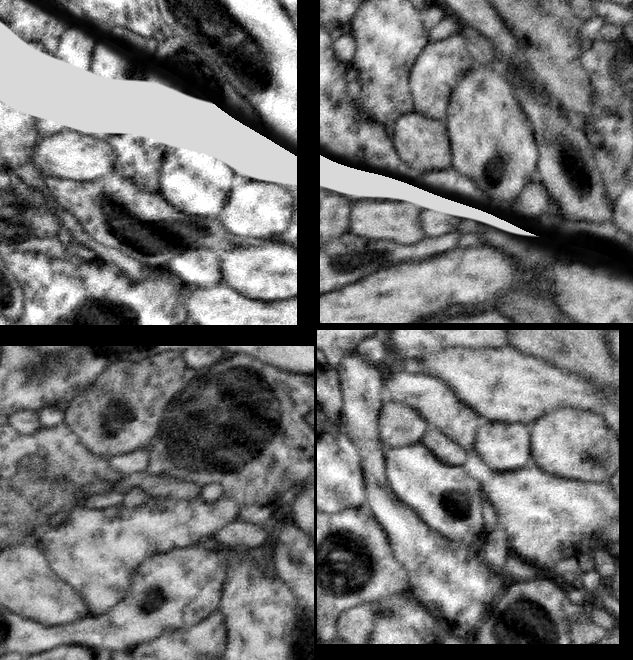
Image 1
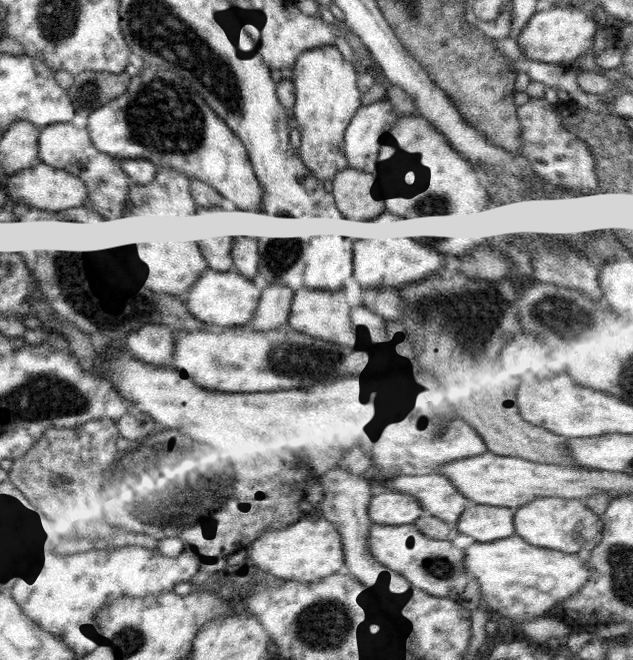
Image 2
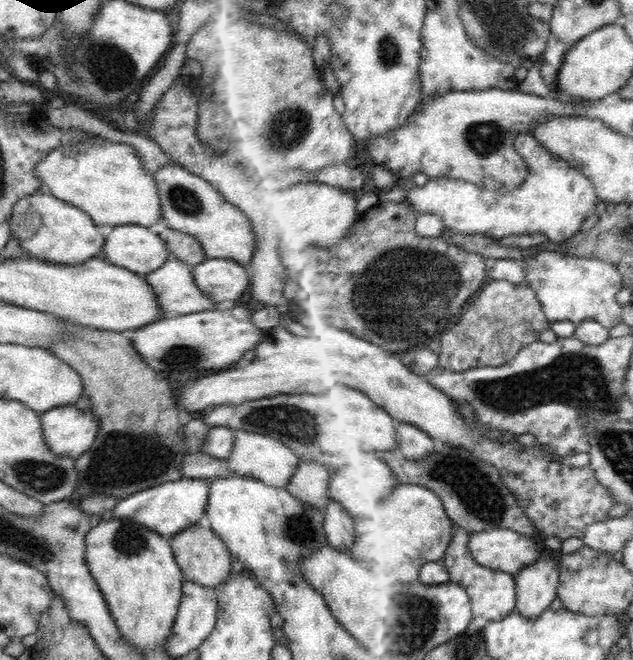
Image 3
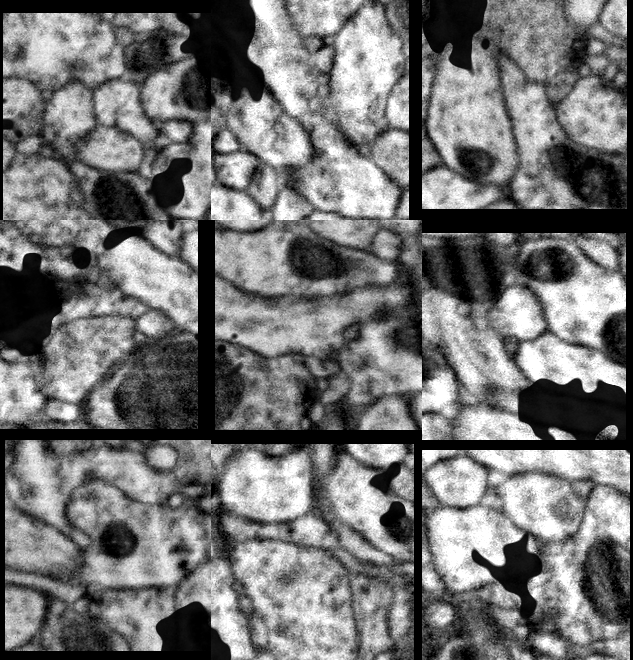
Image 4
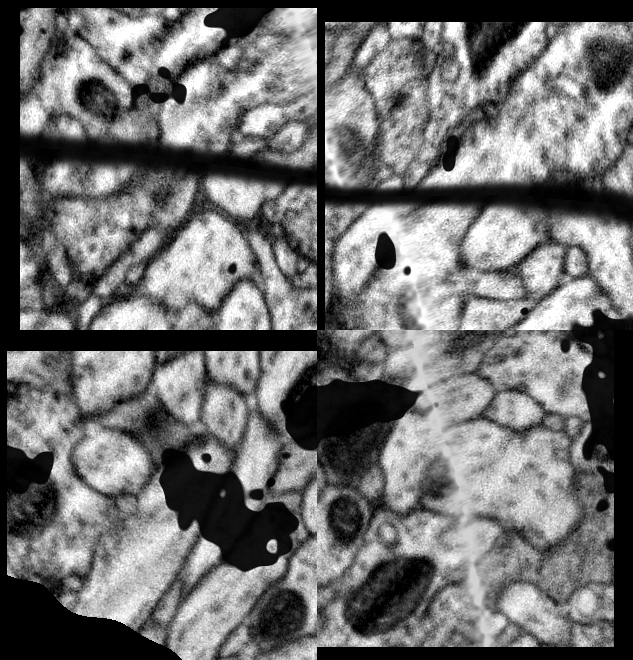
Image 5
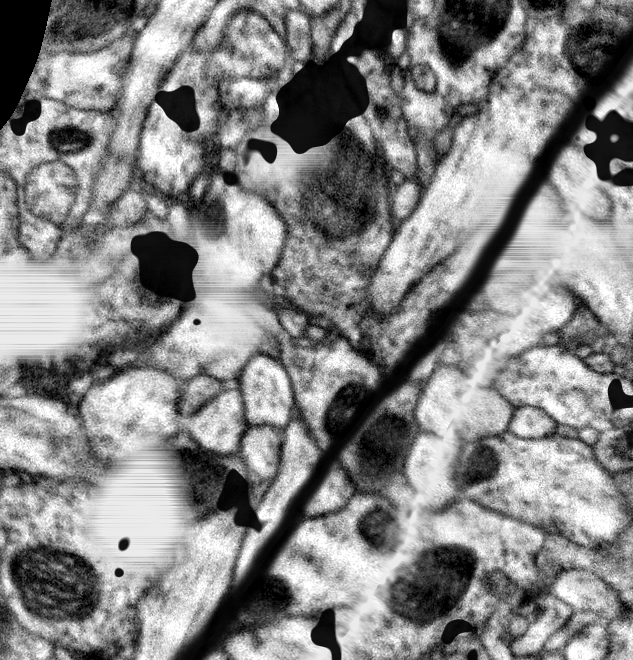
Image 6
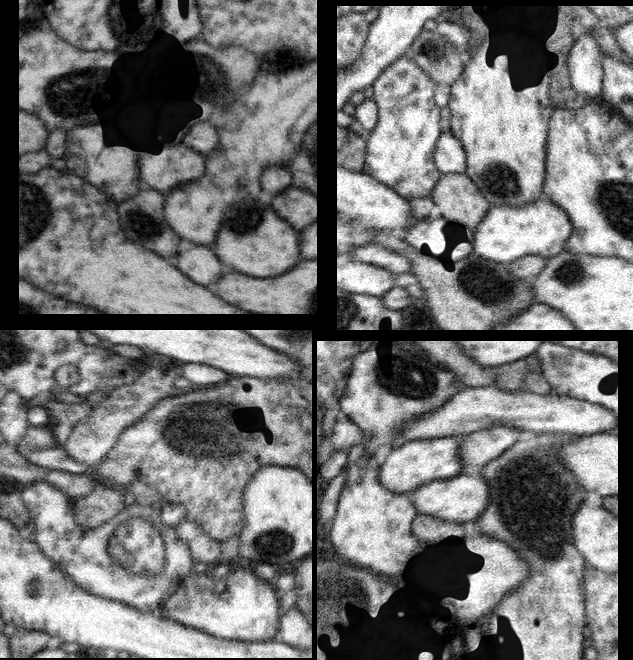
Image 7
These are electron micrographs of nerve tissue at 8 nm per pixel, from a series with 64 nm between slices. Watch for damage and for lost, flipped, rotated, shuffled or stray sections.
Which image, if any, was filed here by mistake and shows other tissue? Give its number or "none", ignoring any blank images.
none

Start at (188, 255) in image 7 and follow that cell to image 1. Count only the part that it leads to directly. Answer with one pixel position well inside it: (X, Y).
(201, 267)

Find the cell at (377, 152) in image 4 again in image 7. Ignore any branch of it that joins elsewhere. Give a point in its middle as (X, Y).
(460, 200)

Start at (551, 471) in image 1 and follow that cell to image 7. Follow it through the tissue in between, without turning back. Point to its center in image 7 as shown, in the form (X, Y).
(603, 540)

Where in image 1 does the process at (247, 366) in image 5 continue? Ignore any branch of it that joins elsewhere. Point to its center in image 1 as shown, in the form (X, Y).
(398, 425)

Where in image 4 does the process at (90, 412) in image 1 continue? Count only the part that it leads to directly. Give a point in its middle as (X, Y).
(82, 354)

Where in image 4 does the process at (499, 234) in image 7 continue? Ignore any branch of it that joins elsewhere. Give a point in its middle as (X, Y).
(442, 192)

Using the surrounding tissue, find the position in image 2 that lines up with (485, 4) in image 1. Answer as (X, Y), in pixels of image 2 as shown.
(415, 70)

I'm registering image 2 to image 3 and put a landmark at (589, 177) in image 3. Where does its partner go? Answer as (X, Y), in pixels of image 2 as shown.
(26, 619)

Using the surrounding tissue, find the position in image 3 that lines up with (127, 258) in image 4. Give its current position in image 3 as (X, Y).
(450, 425)

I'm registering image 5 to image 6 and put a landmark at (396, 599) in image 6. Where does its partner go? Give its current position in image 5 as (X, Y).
(350, 608)

